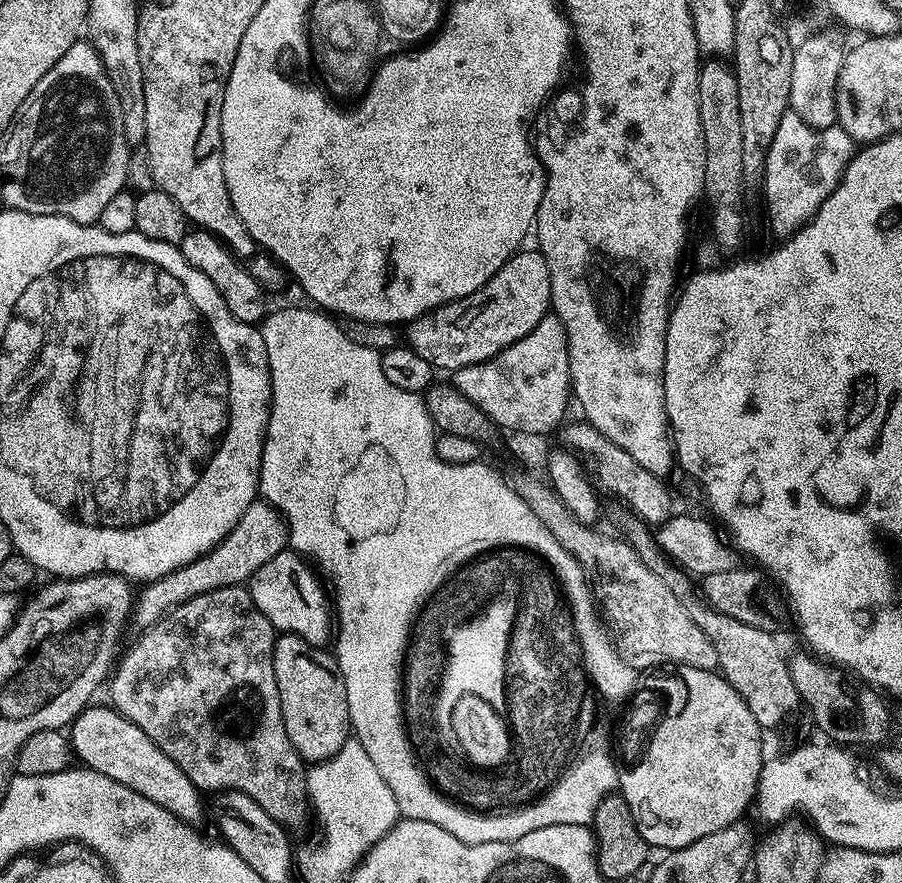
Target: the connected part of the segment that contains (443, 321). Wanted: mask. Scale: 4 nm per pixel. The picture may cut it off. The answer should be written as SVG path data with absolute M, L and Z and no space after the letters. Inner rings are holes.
M521 250L516 255L510 257L474 294L470 294L461 300L451 300L449 304L443 304L441 308L435 308L425 316L419 316L417 320L411 321L407 325L406 331L410 339L410 347L426 362L430 362L433 369L445 368L448 374L455 373L458 368L484 364L490 358L497 356L502 350L506 350L514 342L526 338L542 322L544 316L549 315L552 307L552 290L550 282L550 270L546 264L546 258L539 250Z

